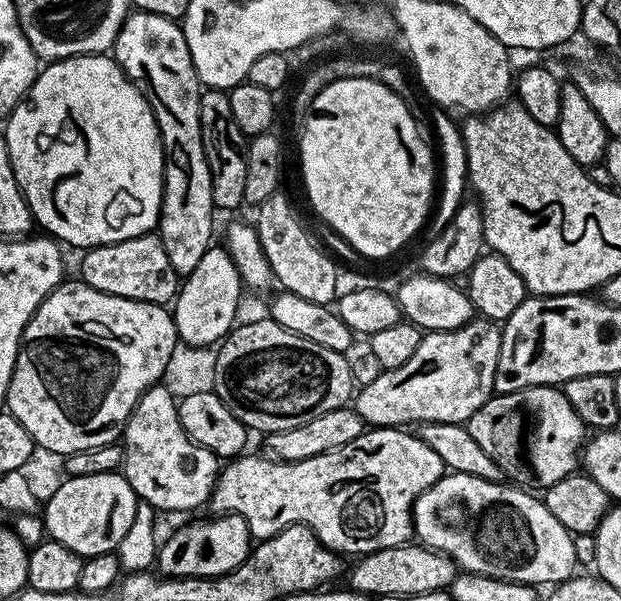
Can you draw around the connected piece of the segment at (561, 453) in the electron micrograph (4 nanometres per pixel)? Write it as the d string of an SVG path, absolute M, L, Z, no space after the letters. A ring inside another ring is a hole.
M534 385L516 393L492 395L465 424L485 455L489 455L516 486L548 487L580 468L585 426L567 402L562 388Z

